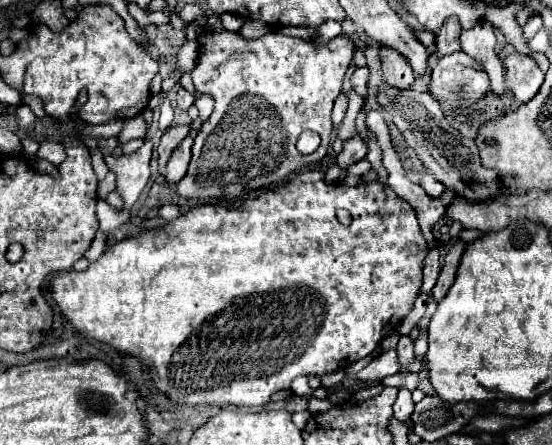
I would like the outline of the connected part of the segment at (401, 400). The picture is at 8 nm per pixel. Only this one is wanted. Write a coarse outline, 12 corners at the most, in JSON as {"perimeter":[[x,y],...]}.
{"perimeter":[[399,390],[393,416],[407,422],[415,410],[411,392]]}

